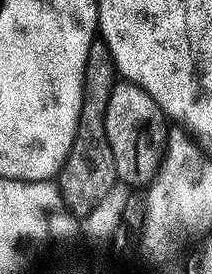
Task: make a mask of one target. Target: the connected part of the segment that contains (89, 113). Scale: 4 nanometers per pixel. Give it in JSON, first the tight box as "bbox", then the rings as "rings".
{"bbox":[57,37,117,217],"rings":[[[97,37],[89,45],[89,53],[85,57],[81,117],[75,140],[69,149],[67,164],[60,169],[57,176],[61,197],[76,217],[85,217],[93,209],[97,209],[101,197],[105,197],[105,193],[117,186],[113,149],[109,149],[109,137],[105,137],[105,105],[109,105],[109,93],[113,93],[116,82],[117,72],[113,53],[109,53],[109,45]]]}

